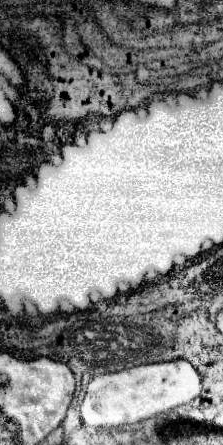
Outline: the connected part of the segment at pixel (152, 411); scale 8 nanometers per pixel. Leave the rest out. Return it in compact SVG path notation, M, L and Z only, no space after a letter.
M185 359L169 363L151 363L141 367L131 367L117 373L97 375L87 385L85 399L81 403L81 419L87 427L123 427L133 425L173 407L191 403L201 395L201 375Z

